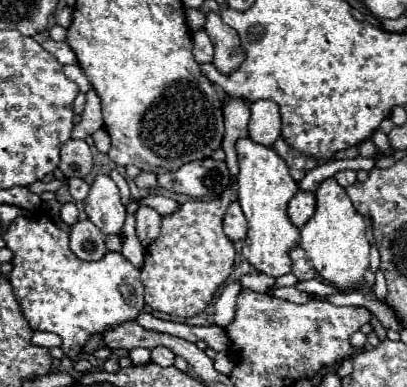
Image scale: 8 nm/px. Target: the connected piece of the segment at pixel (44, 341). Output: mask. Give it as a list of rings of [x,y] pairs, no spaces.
[[[33,333],[31,343],[39,345],[39,347],[59,347],[61,339],[55,333]]]

